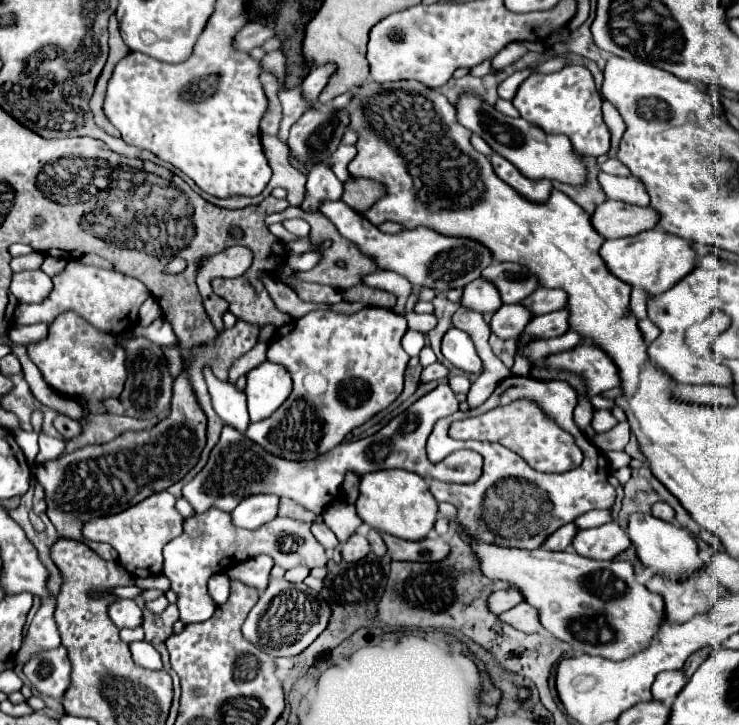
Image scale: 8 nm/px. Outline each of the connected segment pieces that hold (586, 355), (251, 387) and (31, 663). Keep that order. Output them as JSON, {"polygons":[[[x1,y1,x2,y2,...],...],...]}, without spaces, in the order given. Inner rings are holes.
{"polygons":[[[579,344,571,350,547,356,545,366,581,374,587,382,589,396,603,394,605,390,621,386,621,378,615,362,609,358,607,352,603,352,599,346,593,344,591,346]],[[263,362,247,374,247,408,250,422,269,418,291,394,289,372,273,362]],[[63,646,53,650,41,650,33,654,31,660,27,660,23,672,39,692,59,700,69,686,69,674,71,674,67,650]]]}

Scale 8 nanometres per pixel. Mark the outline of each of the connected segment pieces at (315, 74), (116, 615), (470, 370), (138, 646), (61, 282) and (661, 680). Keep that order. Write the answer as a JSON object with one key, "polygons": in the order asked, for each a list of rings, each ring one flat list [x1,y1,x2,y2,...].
{"polygons":[[[321,64,321,66,315,66,315,68,307,74,307,78,303,80,301,90,303,90,305,98,313,102,313,106,317,104,317,96,319,96,319,92,325,88,325,84,327,84,327,80,331,78,333,72,335,72,335,64]],[[115,600,109,604,109,618,119,626,119,628,135,628,141,626,143,616,139,606,133,600]],[[451,328,445,336,443,336,443,344,441,344,443,356,459,370,467,372,467,374,481,374,483,372,483,362,477,356,475,344,471,340,471,336,459,328]],[[147,640,131,642,129,650,131,650,131,656,133,656,135,664,139,664,143,668,149,668,149,670,161,670,163,668,159,652,151,644,147,644]],[[69,260,63,272,53,276,53,292,41,304,19,304,15,324,51,324,61,312,73,310,103,332,125,332,137,326,137,310,147,300,149,290,139,280,115,270,103,270,77,260]],[[675,670,675,672,661,672,653,684,653,698,671,702,681,688,687,684,685,670]]]}

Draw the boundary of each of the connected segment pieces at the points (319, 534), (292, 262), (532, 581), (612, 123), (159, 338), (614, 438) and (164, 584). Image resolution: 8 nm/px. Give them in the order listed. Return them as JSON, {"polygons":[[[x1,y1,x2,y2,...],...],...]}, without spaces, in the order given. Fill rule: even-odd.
{"polygons":[[[313,522,311,532,313,532,313,536,321,542,321,546,327,548,327,550,333,550,333,548,339,544,339,540,335,538,335,534,333,534,323,522]],[[305,252,305,254,299,254,299,256,291,254,291,256,287,258,289,268,291,268,291,270,295,270,295,272,311,270,317,262,319,262,319,254,317,254,317,252]],[[439,504,439,512,449,516,455,532,467,544,471,544,471,548,479,556,481,572,487,578,505,580,517,586,525,596,525,602,539,610,543,628,555,638,583,648,585,654,595,654,609,660,623,660,647,648,665,622,663,598,649,592,635,580,631,562,601,562,567,550,519,550,475,542,455,524,455,506]],[[603,98,603,118,605,118,605,124,607,124,609,130,611,130,611,150,609,150,609,156,615,158,619,140,621,140,621,136,623,136,623,132,625,132,625,122,623,122,623,118,619,116,617,108,615,108,609,100,605,100,605,98]],[[159,316,147,328,135,328,133,334,135,336,145,336,145,338,149,336,149,340,155,342,155,344,159,344,159,346,163,346,163,344,179,344,177,338,175,338,175,334,173,334,173,330,171,330,171,326,167,324,167,320,163,316]],[[619,422,617,426,613,426,611,430,603,432,603,434,595,434,591,440,601,452,611,452,611,450,623,450,629,442,629,424,627,422]],[[163,574,149,575,146,578,137,578,135,584,144,590,158,589,167,592,170,589,170,581]]]}

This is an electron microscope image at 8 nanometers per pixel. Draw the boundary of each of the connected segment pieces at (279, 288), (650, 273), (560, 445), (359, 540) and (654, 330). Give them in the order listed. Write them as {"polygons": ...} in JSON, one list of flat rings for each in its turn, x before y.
{"polygons":[[[263,276,263,284,265,288,269,290,275,306,281,310,281,312,287,312,291,318,301,318,303,314,311,312,313,310,313,304,309,302,303,302,291,288,289,288,289,282,287,286,281,284,281,282,275,282,273,276]],[[657,228,643,230,635,236,605,240,601,246,601,258,617,278,649,294,661,294,667,288,673,288,675,282,693,272,693,268,697,266,697,254,691,242,683,240,681,236,661,232]],[[527,398,495,408,483,416,453,422,449,436,455,440,487,440,503,444,505,448,515,450,531,468,543,473,566,472,581,464,581,450,577,448,573,436,559,428,555,420,551,420,551,416,539,408,539,404]],[[353,534,353,536,345,542,341,554,343,554,343,560,345,560,345,562,361,560,363,556,369,554,369,542,367,542,367,538,365,538,365,536,359,536,359,534]],[[645,318,645,320,639,322,639,332,641,332,641,336,645,338,647,344,651,344,659,336,659,328,649,318]]]}

